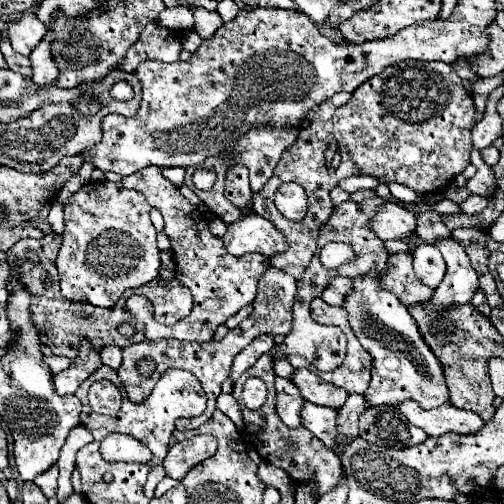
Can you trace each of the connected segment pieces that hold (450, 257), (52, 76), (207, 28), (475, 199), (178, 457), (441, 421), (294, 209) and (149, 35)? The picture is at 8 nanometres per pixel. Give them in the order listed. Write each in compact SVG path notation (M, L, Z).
M454 238L440 240L440 244L436 244L436 248L444 256L448 270L430 300L434 312L442 312L448 308L468 304L478 290L478 278L476 278L476 272L468 260L464 248Z
M48 30L48 34L42 38L42 42L34 48L34 52L30 56L30 62L34 68L32 82L36 82L36 84L52 84L60 74L58 64L50 52L50 46L54 44L54 40L56 40L56 32Z
M192 6L192 12L194 12L194 20L196 20L194 28L200 34L200 38L212 36L216 32L216 28L220 24L224 24L222 18L218 16L218 12L210 12L210 10L202 8L202 6Z
M468 196L464 202L458 204L460 206L460 214L480 214L486 206L488 206L488 198L484 196Z
M198 434L190 440L176 442L168 450L168 456L164 460L166 476L170 476L174 480L182 480L192 466L214 456L216 450L218 450L218 440L212 434Z
M408 400L398 406L400 412L418 428L422 428L428 436L442 436L446 432L456 432L456 434L474 434L482 430L484 420L470 410L460 410L456 406L442 404L440 408L432 410L422 410L416 402Z
M296 182L282 184L274 194L274 204L276 204L276 208L280 210L280 214L284 218L294 220L294 222L304 220L304 216L308 212L306 190Z
M152 22L148 24L148 28L144 28L144 32L140 34L140 40L132 44L120 68L126 72L134 72L136 66L146 60L176 62L180 56L180 50L182 50L182 36L168 30L166 26L160 26L158 22Z

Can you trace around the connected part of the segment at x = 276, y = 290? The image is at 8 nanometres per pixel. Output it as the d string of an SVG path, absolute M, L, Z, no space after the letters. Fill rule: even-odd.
M268 268L268 272L260 278L260 284L258 284L258 296L254 300L254 310L252 314L236 328L232 328L222 340L208 340L204 344L200 342L178 342L178 340L142 340L138 344L132 344L132 346L126 346L122 352L124 352L124 358L122 358L122 366L118 370L118 376L124 384L124 390L128 392L130 400L144 400L156 380L168 370L168 368L184 368L184 370L190 370L194 372L194 376L198 378L198 382L202 384L206 396L208 396L208 406L204 410L202 416L198 418L188 418L188 420L176 420L176 430L194 430L198 428L200 424L204 424L216 410L216 398L218 394L222 392L220 386L222 382L228 378L230 374L230 366L232 366L232 360L234 356L244 348L248 346L258 334L270 334L270 336L276 336L276 334L288 334L292 330L292 306L294 306L294 298L296 298L296 280L292 276L286 276L284 272L276 272L274 268ZM140 358L152 358L156 360L156 372L152 378L142 378L136 370L136 362Z

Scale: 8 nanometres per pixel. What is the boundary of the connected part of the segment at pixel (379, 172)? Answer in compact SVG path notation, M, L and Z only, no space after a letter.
M406 60L404 64L392 64L380 74L366 80L348 104L336 108L334 112L334 138L338 148L348 150L360 174L388 178L388 182L398 182L408 186L420 196L444 190L456 174L460 174L470 164L470 130L476 124L476 106L472 96L460 88L456 72L444 62L420 62Z

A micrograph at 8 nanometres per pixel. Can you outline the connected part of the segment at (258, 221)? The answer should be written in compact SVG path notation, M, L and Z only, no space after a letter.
M256 212L230 224L222 240L232 256L244 256L248 252L272 256L276 252L284 252L286 248L284 236L280 236L280 232L276 232L276 228Z

